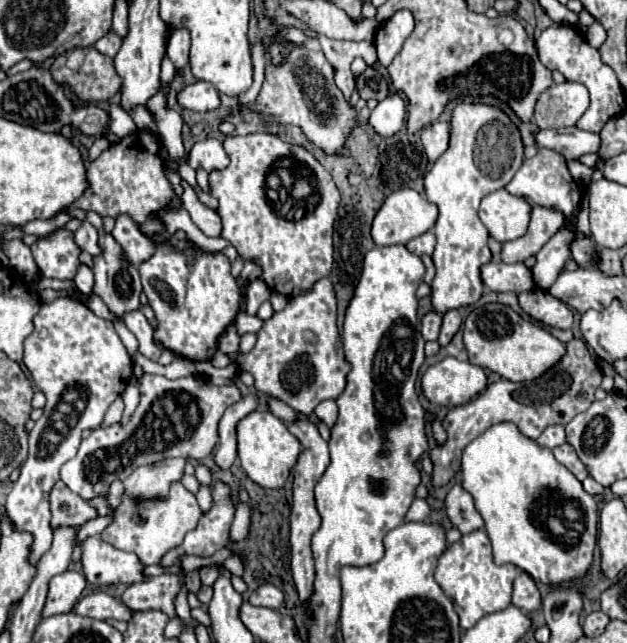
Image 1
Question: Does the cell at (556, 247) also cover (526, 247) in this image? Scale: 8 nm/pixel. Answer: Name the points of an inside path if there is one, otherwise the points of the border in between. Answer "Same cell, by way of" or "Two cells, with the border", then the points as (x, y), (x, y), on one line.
Two cells, with the border (535, 257), (538, 251), (566, 223)

